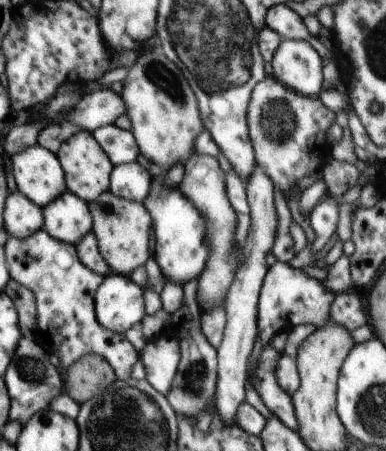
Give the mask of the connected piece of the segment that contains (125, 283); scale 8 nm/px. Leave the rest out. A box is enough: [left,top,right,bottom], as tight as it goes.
[95,272,147,333]

